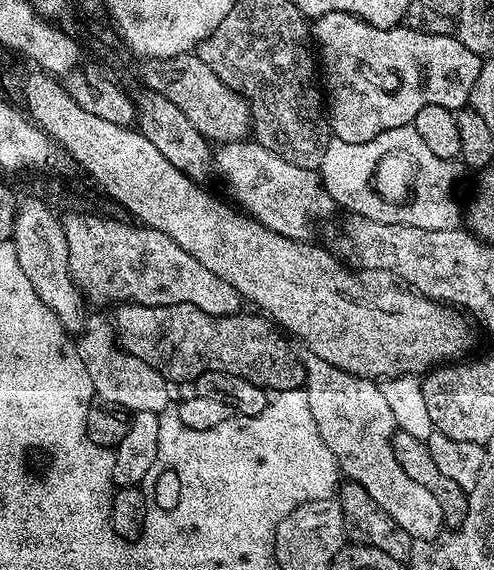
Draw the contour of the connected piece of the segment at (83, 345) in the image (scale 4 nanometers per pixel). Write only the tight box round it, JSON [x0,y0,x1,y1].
[76,323,171,414]

